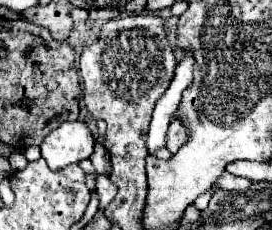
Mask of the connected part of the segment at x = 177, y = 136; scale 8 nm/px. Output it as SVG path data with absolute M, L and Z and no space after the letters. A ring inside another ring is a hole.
M177 117L171 121L169 133L167 133L167 149L169 149L171 153L177 153L177 149L187 141L187 137L189 137L187 131L189 131L189 129L187 129L185 125L181 125L181 121L179 121Z

